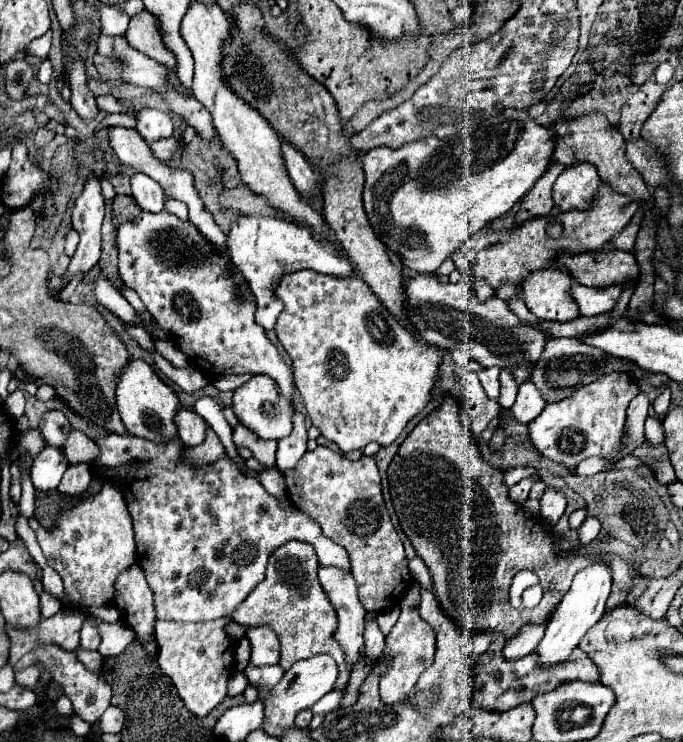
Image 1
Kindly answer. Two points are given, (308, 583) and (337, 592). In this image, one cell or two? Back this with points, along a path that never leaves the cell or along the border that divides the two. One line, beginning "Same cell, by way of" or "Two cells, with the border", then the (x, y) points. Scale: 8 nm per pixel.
Two cells, with the border (318, 566), (319, 582), (322, 584), (323, 590), (328, 595), (328, 599), (330, 599), (330, 603), (334, 606), (338, 616), (338, 628), (335, 632)

